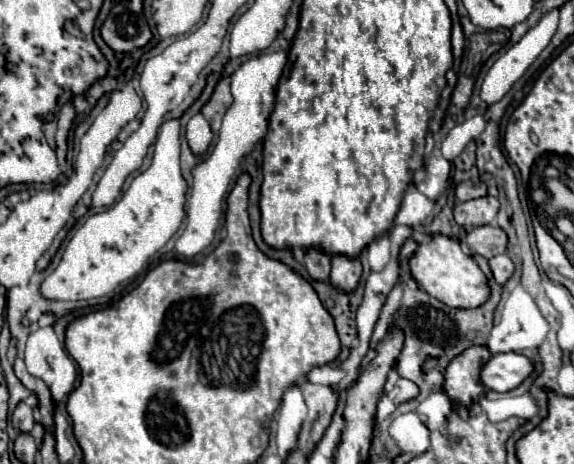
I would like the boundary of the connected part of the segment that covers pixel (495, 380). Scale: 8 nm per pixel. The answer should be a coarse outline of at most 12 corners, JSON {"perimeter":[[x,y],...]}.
{"perimeter":[[501,353],[481,369],[487,389],[507,393],[533,373],[521,353]]}

